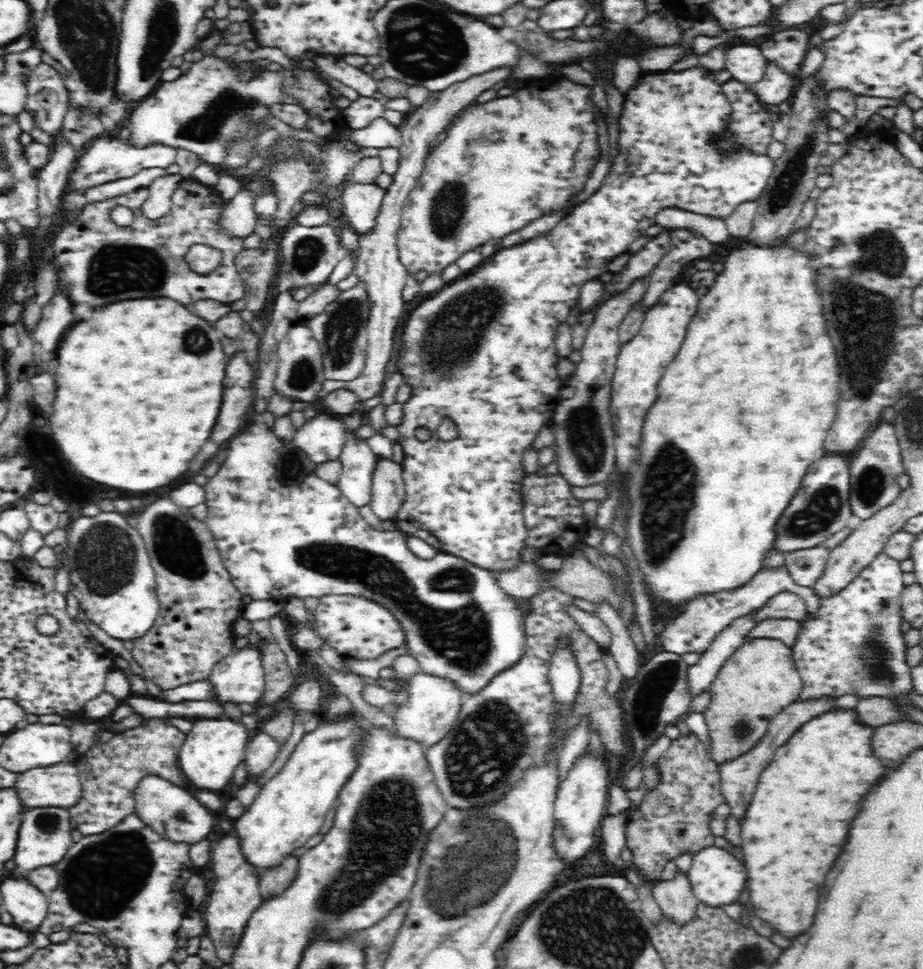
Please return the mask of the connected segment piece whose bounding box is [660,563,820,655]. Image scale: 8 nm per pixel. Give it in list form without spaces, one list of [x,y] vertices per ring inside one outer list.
[[[782,563],[780,566],[768,567],[758,572],[742,588],[736,588],[732,592],[718,592],[713,596],[702,596],[702,598],[692,600],[688,606],[684,606],[684,610],[678,614],[678,618],[672,620],[670,624],[666,624],[660,632],[660,650],[681,655],[689,652],[700,654],[705,648],[708,648],[708,645],[722,630],[732,624],[732,621],[748,614],[750,611],[761,608],[770,598],[786,591],[795,593],[804,599],[806,615],[810,616],[818,610],[820,597],[808,586],[795,584],[788,574],[788,565]]]

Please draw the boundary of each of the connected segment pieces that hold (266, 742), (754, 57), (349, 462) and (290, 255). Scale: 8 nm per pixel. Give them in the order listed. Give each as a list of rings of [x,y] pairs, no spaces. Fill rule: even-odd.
[[[259,732],[255,739],[248,743],[245,753],[244,764],[246,764],[248,776],[258,778],[268,770],[278,756],[280,745],[272,736]]]
[[[736,45],[725,52],[726,70],[749,86],[764,76],[766,63],[766,56],[755,45]]]
[[[353,435],[346,440],[339,457],[344,465],[344,472],[337,487],[356,508],[368,506],[372,503],[372,478],[379,456],[372,452],[366,440],[360,440]]]
[[[292,224],[285,230],[280,247],[277,266],[280,293],[287,292],[287,290],[296,292],[306,290],[306,288],[316,288],[316,286],[328,283],[334,273],[334,268],[340,262],[343,251],[340,238],[335,234],[332,226],[309,228]]]

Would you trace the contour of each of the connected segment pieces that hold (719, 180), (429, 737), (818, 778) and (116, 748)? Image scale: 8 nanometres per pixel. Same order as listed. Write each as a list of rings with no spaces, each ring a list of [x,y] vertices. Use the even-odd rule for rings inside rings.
[[[668,70],[666,74],[658,74],[658,76],[644,76],[638,86],[634,90],[628,92],[626,102],[624,102],[624,112],[622,112],[622,120],[620,120],[620,158],[618,164],[614,164],[612,174],[608,176],[606,184],[594,194],[590,196],[584,204],[580,204],[580,208],[572,210],[572,216],[566,216],[558,228],[554,228],[548,238],[550,240],[532,240],[524,246],[516,246],[512,250],[497,250],[498,254],[493,254],[492,258],[487,258],[478,270],[468,274],[468,276],[460,276],[457,280],[450,284],[446,284],[441,290],[435,292],[428,299],[420,302],[416,308],[408,316],[408,320],[403,327],[400,341],[402,347],[400,356],[397,357],[396,366],[398,372],[404,375],[404,382],[412,389],[410,399],[402,404],[402,420],[396,426],[398,429],[399,444],[403,448],[404,458],[402,461],[403,479],[405,484],[406,502],[402,504],[400,512],[392,520],[398,530],[404,531],[407,535],[420,537],[436,550],[452,553],[459,557],[464,557],[482,568],[488,570],[509,569],[516,566],[521,560],[521,552],[525,547],[524,541],[527,537],[527,530],[523,521],[523,498],[522,483],[525,477],[525,470],[522,468],[522,450],[532,445],[535,437],[538,435],[542,426],[548,425],[553,418],[556,404],[560,400],[561,378],[558,376],[558,356],[556,356],[556,332],[558,328],[568,320],[570,312],[578,306],[580,298],[580,286],[582,282],[599,280],[606,271],[607,264],[610,264],[614,258],[622,253],[627,253],[630,244],[640,237],[646,236],[646,230],[656,223],[656,213],[662,208],[682,208],[683,210],[692,210],[694,213],[705,214],[710,217],[718,216],[718,218],[728,217],[734,213],[736,208],[740,207],[743,202],[757,201],[760,194],[764,192],[770,176],[774,174],[774,160],[759,154],[751,154],[747,150],[736,152],[728,158],[721,158],[717,154],[716,148],[713,148],[713,138],[725,128],[725,124],[729,119],[730,106],[729,102],[723,94],[721,94],[721,85],[715,80],[714,73],[700,72],[700,70]],[[444,416],[454,418],[454,422],[460,428],[460,438],[452,440],[452,442],[442,442],[436,436],[436,430],[442,422]],[[417,428],[427,428],[432,432],[430,440],[426,442],[416,438],[415,432]]]
[[[418,672],[412,676],[407,704],[400,707],[393,716],[394,727],[402,739],[416,742],[425,750],[432,748],[452,731],[456,725],[465,696],[451,682]]]
[[[853,709],[830,711],[800,728],[786,748],[776,752],[772,764],[762,772],[754,800],[741,820],[740,850],[748,872],[746,890],[750,904],[756,916],[784,938],[800,936],[812,926],[824,878],[842,850],[840,842],[846,840],[856,808],[860,806],[864,792],[868,792],[868,784],[874,784],[884,776],[884,766],[870,748],[872,727],[860,726]]]
[[[148,718],[142,726],[116,733],[112,740],[100,745],[93,745],[87,752],[82,753],[75,764],[81,784],[81,797],[75,805],[68,808],[74,822],[76,822],[76,829],[84,837],[88,837],[100,835],[118,827],[128,814],[135,812],[133,801],[135,790],[138,788],[140,780],[146,776],[159,776],[180,788],[191,790],[179,762],[180,752],[186,740],[187,735],[168,720]]]

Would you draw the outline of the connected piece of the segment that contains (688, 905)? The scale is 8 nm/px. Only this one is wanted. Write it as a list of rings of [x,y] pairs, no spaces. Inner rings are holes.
[[[677,870],[674,878],[658,880],[654,886],[654,897],[662,912],[674,917],[678,923],[689,921],[696,910],[698,897],[692,891],[688,872]]]

